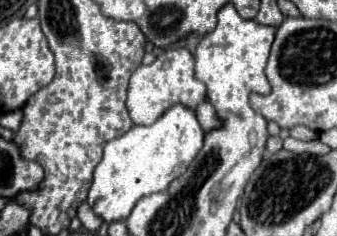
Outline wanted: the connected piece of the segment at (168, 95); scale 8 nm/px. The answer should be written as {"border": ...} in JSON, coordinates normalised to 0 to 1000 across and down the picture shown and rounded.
{"border":[[[555,203],[490,212],[454,271],[412,280],[389,322],[377,381],[377,466],[395,525],[454,525],[490,466],[501,466],[501,449],[513,449],[513,432],[585,458],[585,441],[608,424],[608,356],[579,331],[573,280],[579,246]]]}

